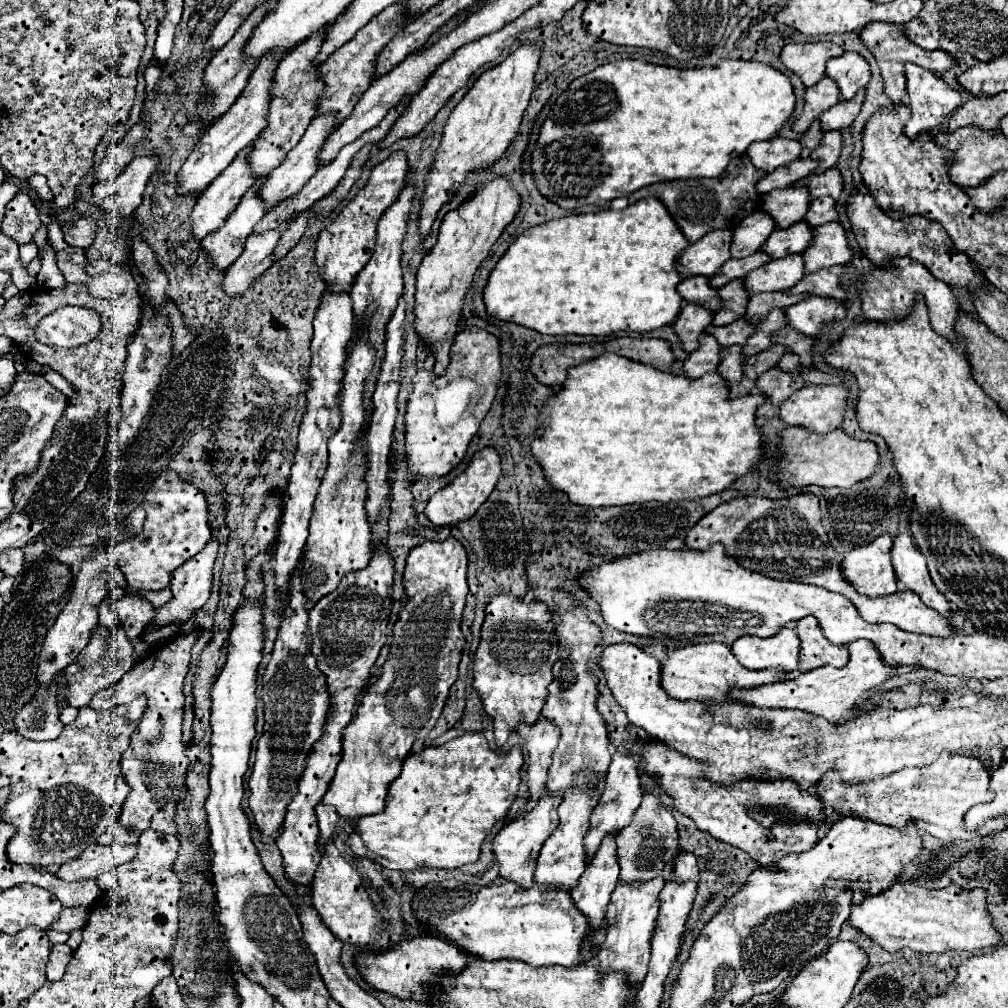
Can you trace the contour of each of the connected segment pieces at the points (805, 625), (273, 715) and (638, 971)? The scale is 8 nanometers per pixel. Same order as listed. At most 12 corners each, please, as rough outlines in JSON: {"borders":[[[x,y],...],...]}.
{"borders":[[[814,617],[796,621],[800,673],[848,663],[848,649],[832,645]],[[300,565],[262,677],[250,809],[282,827],[330,707]],[[660,877],[618,883],[606,911],[602,973],[634,989],[648,973]]]}

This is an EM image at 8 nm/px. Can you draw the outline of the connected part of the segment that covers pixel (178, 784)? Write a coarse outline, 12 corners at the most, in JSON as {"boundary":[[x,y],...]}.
{"boundary":[[196,633],[152,651],[90,707],[148,699],[122,815],[100,845],[136,845],[186,795],[182,683]]}

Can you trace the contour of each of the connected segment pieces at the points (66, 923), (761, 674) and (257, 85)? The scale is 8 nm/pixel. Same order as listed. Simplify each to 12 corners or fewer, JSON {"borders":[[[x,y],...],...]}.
{"borders":[[[90,907],[64,909],[52,929],[72,933],[88,921]],[[724,643],[670,645],[662,689],[674,699],[732,701],[732,687],[786,679],[750,671]],[[264,57],[176,179],[200,195],[266,127],[278,61]]]}

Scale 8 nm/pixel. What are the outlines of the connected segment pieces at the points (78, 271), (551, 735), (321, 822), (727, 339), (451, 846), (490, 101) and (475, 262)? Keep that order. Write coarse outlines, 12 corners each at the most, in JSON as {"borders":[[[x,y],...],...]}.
{"borders":[[[66,247],[56,253],[66,283],[88,277],[84,249]],[[548,719],[520,725],[530,763],[546,763],[558,745]],[[316,805],[320,827],[318,843],[326,843],[334,833],[338,813],[328,805]],[[742,317],[724,327],[708,327],[722,347],[744,345],[754,327]],[[464,733],[402,761],[346,845],[386,869],[476,863],[522,753]],[[522,45],[452,109],[424,181],[420,235],[468,173],[508,149],[540,49]],[[506,179],[446,213],[414,331],[446,373],[478,265],[520,209]]]}

